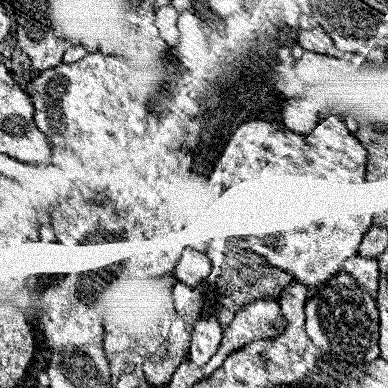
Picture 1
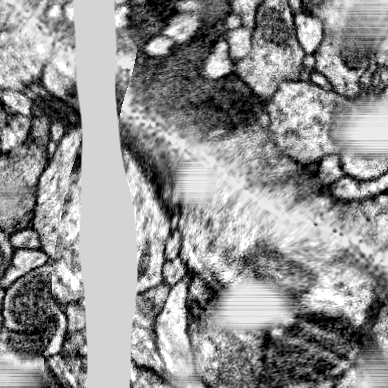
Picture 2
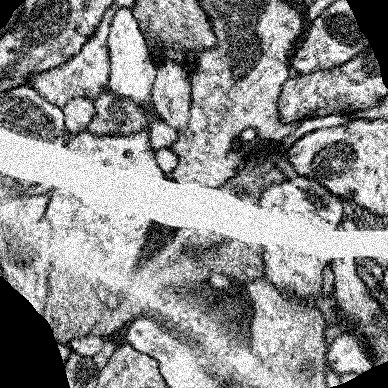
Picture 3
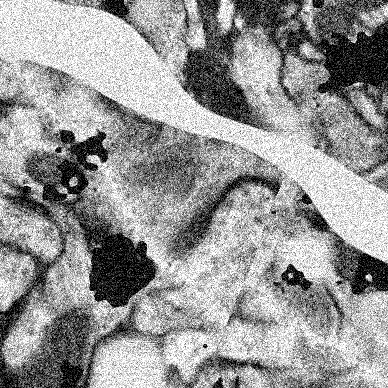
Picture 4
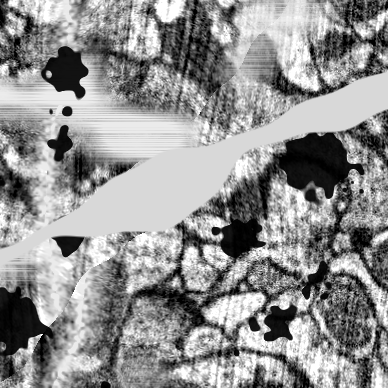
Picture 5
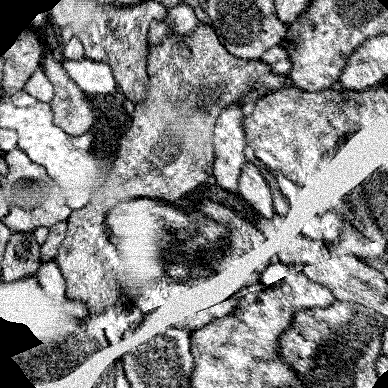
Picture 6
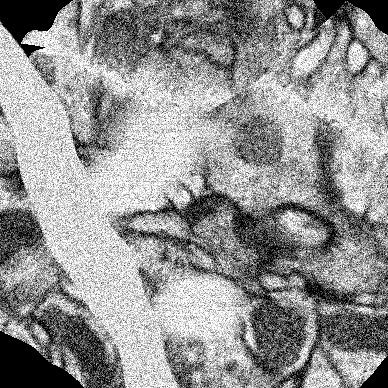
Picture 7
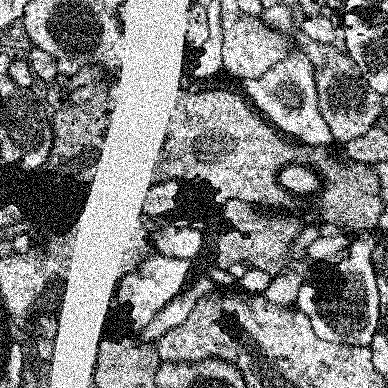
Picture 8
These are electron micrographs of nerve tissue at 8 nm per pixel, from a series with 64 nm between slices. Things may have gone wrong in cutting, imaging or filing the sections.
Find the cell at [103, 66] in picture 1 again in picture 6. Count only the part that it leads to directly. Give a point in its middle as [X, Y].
[183, 19]

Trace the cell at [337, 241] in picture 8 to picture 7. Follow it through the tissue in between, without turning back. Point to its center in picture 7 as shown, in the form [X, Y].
[270, 281]

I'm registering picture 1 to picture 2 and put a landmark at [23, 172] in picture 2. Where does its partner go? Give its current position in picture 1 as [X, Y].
[379, 147]

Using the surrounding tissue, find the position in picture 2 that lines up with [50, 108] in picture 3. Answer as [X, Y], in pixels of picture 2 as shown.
[60, 329]

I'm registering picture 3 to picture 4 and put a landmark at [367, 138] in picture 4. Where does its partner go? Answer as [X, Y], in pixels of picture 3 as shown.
[70, 321]

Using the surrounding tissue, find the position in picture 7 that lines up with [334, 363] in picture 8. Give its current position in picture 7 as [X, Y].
[243, 372]

